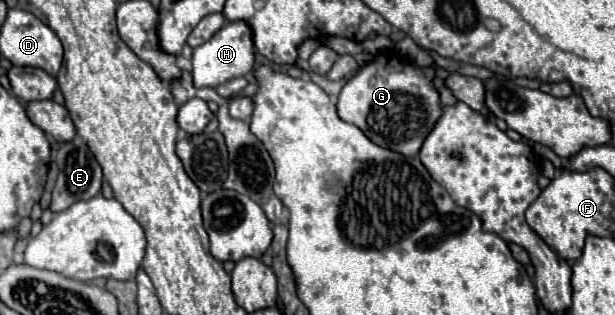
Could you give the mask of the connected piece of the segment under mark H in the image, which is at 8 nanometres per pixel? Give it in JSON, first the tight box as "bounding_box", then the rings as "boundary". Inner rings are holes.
{"bounding_box":[193,22,255,88],"boundary":[[[227,22],[211,40],[197,46],[193,50],[193,82],[197,88],[203,86],[219,86],[233,78],[245,76],[255,68],[255,46],[253,46],[253,30],[247,22]]]}

